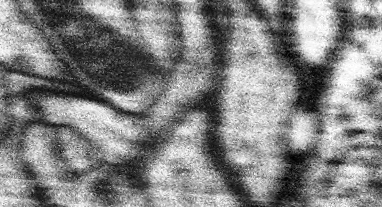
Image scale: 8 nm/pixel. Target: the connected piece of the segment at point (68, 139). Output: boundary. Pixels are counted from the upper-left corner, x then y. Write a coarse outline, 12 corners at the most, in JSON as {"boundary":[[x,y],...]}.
{"boundary":[[55,125],[56,142],[68,168],[82,175],[98,169],[91,142],[70,126]]}

